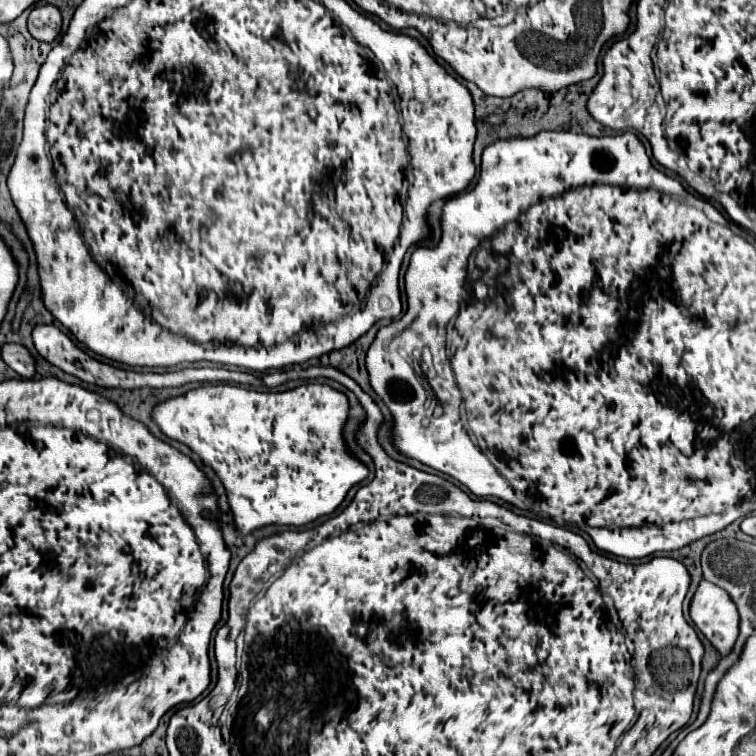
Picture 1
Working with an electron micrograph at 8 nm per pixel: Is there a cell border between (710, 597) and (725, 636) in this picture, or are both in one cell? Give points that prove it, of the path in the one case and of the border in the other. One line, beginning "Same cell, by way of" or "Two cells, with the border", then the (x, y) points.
Same cell, by way of (713, 621)

